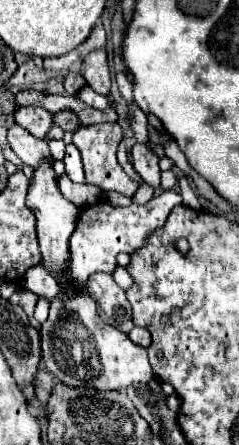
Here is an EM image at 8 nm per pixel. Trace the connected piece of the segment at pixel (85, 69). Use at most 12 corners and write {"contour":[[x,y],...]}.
{"contour":[[91,52],[79,68],[97,94],[111,86],[107,52]]}

